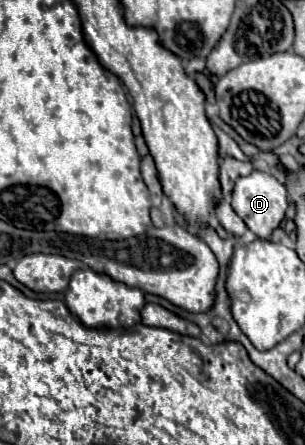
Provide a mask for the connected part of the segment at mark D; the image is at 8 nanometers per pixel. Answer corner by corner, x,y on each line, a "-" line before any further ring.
253,171
247,177
239,177
239,181
235,183
233,189
233,197
231,197
231,205
235,209
235,213
239,213
239,217
245,221
245,225
261,239
271,239
271,233
281,225
281,221
285,219
285,211
289,207
289,197
287,197
287,189
285,183
281,183
277,177
273,177
271,173
263,173
263,171

